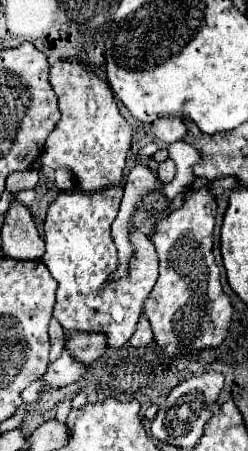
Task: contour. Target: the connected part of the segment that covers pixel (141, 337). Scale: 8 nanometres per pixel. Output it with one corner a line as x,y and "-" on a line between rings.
141,314
139,324
137,324
137,330
135,330
135,334
131,336
129,344
131,344
131,346
147,346
151,340
153,340
153,330
151,330
151,324
149,324
147,316
145,316
145,314

